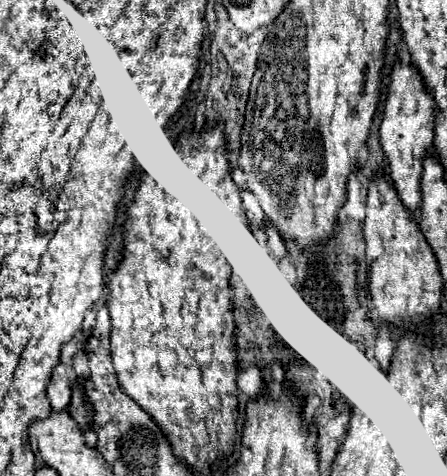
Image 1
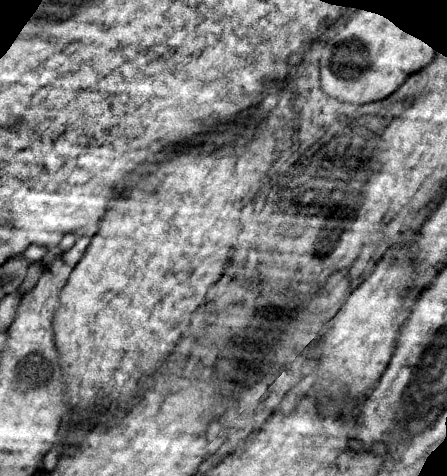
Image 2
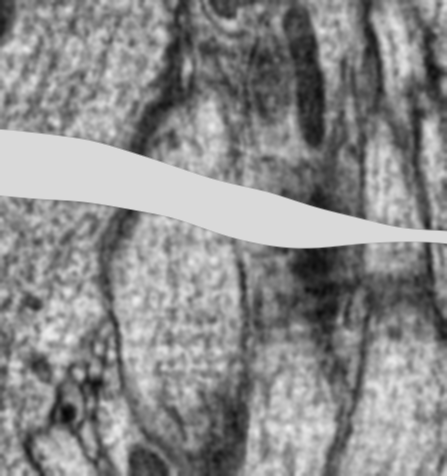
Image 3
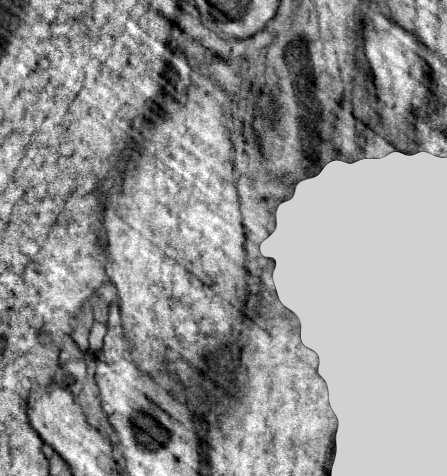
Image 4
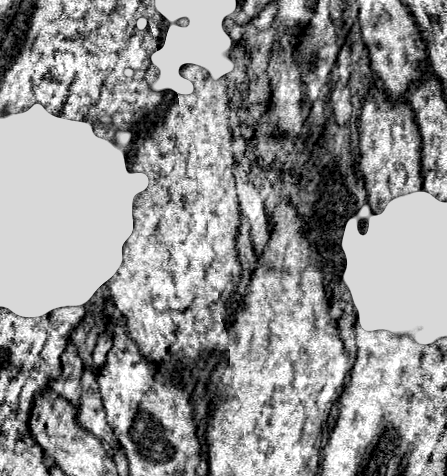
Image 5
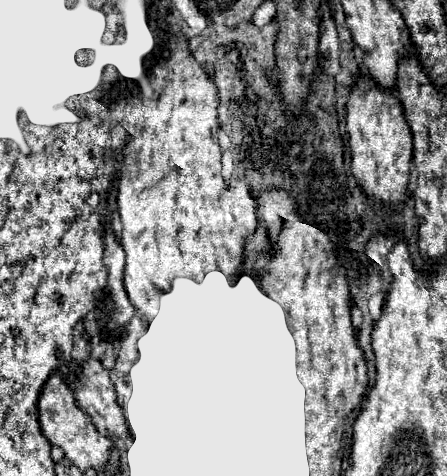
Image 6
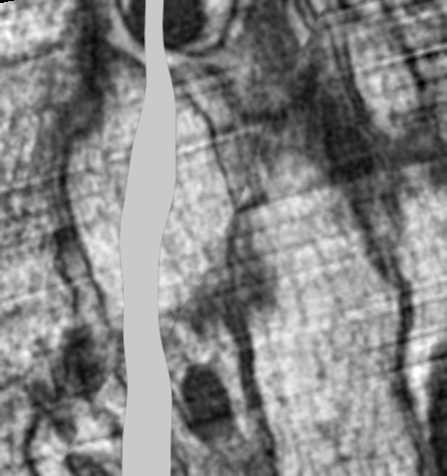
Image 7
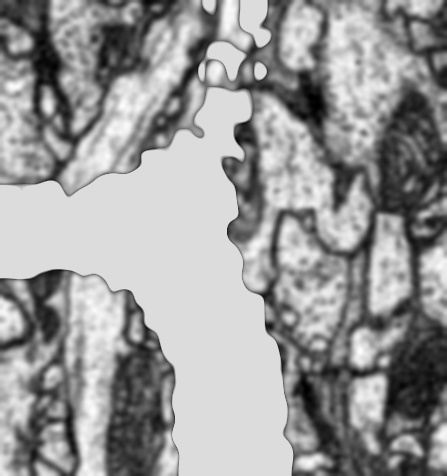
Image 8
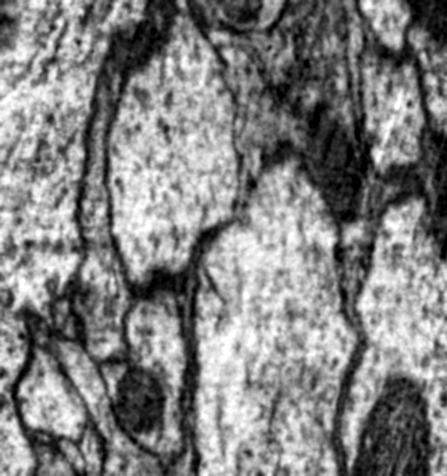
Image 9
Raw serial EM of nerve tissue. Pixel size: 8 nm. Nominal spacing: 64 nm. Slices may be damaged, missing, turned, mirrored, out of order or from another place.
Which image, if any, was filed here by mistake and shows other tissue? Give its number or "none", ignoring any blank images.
8

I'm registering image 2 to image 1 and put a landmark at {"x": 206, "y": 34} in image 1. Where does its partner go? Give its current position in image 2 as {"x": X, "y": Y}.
{"x": 290, "y": 78}

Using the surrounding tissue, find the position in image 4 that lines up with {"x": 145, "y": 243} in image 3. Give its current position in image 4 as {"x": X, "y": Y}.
{"x": 147, "y": 204}

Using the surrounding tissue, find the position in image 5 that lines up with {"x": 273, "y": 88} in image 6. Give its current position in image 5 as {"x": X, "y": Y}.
{"x": 284, "y": 82}

